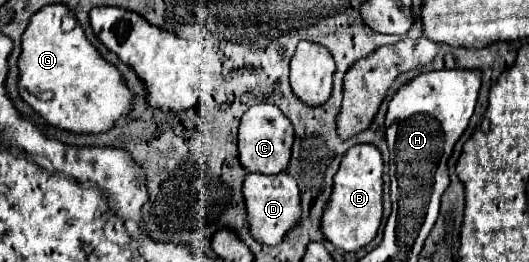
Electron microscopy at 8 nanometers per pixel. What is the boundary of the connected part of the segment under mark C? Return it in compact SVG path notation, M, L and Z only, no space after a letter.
M256 104L244 112L238 130L238 148L240 148L240 162L246 168L246 172L260 172L260 174L284 172L290 162L292 144L294 144L292 122L278 106Z

